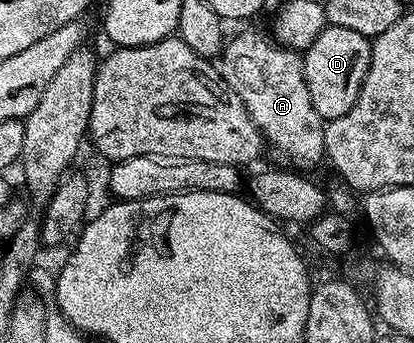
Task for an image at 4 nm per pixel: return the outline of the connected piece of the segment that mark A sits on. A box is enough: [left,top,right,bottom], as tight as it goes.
[218,32,325,170]

